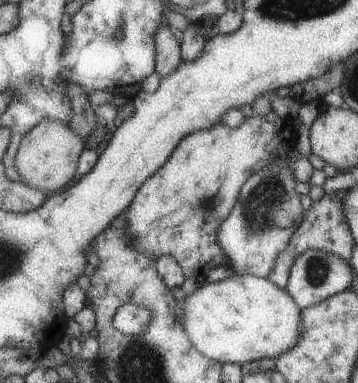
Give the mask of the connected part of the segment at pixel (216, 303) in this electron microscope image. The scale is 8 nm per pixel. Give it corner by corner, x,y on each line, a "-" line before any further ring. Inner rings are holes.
234,274
214,283
203,283
195,293
187,296
183,309
183,326
191,342
207,358
221,364
234,362
246,367
249,363
266,358
277,358
293,348
303,332
301,307
286,288
276,285
270,278
252,274

